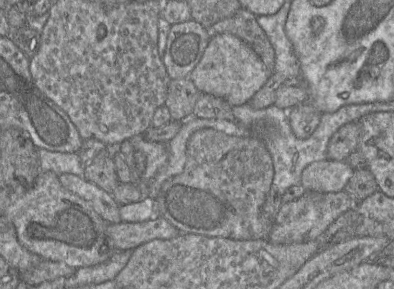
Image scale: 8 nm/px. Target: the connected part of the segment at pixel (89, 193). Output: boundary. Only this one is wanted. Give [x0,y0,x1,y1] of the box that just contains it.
[58,174,122,224]

